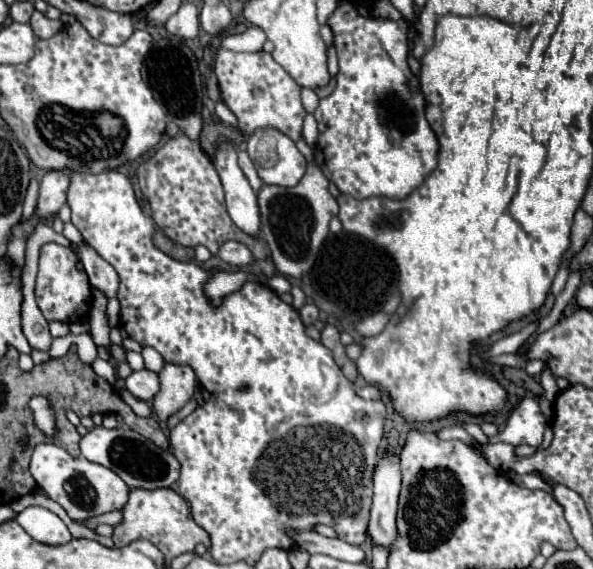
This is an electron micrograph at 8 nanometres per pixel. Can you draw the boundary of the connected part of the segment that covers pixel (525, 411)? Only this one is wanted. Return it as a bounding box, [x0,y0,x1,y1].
[489,397,547,449]

